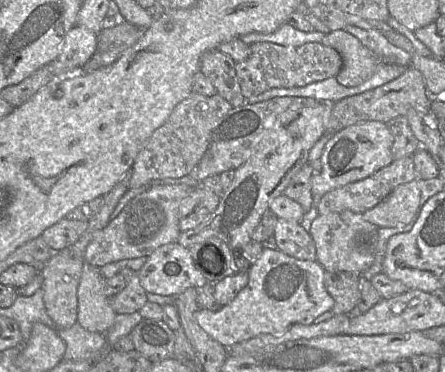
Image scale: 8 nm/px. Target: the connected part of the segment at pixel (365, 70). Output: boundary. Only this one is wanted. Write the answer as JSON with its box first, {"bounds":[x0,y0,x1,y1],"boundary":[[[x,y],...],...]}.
{"bounds":[321,30,381,87],"boundary":[[[344,30],[330,31],[321,44],[334,48],[342,56],[343,66],[337,81],[345,87],[360,85],[374,74],[381,63],[368,47]]]}

